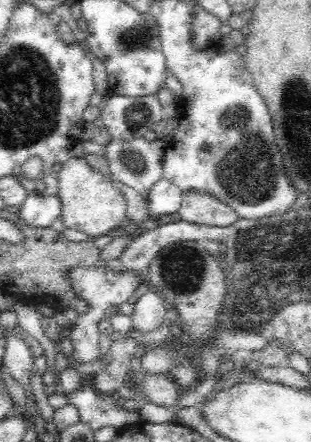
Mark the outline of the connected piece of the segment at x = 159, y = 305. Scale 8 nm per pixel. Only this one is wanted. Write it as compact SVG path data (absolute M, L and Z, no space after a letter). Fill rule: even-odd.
M148 289L131 308L133 331L151 333L168 319L165 301L157 292Z

